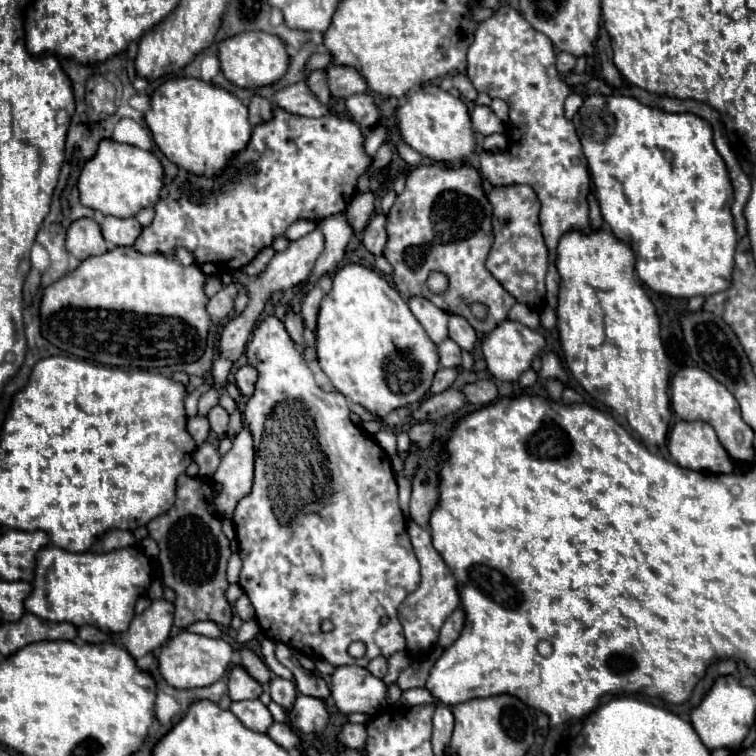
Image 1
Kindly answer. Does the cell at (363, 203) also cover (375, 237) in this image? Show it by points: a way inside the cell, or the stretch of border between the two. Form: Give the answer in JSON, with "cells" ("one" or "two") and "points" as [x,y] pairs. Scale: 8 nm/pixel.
{"cells":"two","points":[[359,235],[365,230],[365,227],[368,225],[368,222],[373,218],[373,215],[375,215],[377,211]]}

